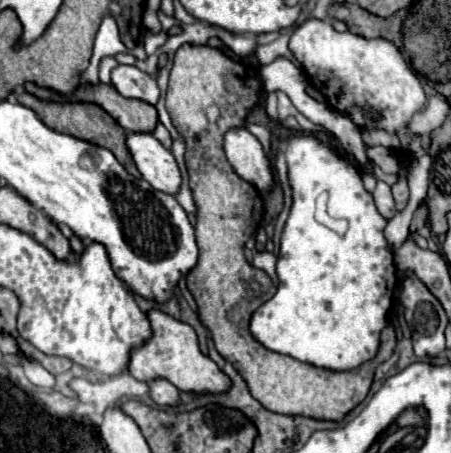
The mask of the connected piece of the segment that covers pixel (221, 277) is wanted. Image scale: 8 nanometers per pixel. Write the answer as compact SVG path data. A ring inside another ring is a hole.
M182 44L174 56L166 108L172 124L186 140L186 166L190 172L190 188L198 206L196 242L200 258L196 268L192 268L186 276L188 290L196 298L200 320L210 330L216 350L238 370L238 374L246 380L252 396L266 410L288 416L308 416L314 420L340 422L368 396L376 366L388 360L396 348L396 334L392 326L384 328L380 354L374 360L348 372L332 372L298 362L284 354L276 354L264 348L250 334L250 316L266 300L270 300L270 296L274 296L272 292L254 290L262 288L264 282L268 284L268 278L264 272L252 268L244 256L246 240L258 230L262 222L262 198L254 186L244 182L232 170L226 160L222 140L230 128L246 126L250 110L260 100L260 92L260 76L216 48ZM210 106L218 108L216 122L208 122L206 118L206 108Z

